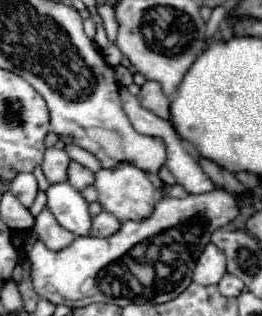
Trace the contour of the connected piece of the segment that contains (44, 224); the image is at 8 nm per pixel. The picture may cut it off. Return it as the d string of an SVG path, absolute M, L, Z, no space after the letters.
M42 209L40 215L36 217L34 231L36 231L38 239L44 241L44 245L48 245L48 249L52 249L52 251L66 249L76 239L74 233L70 233L58 225L58 221L52 217L52 213L48 209Z

